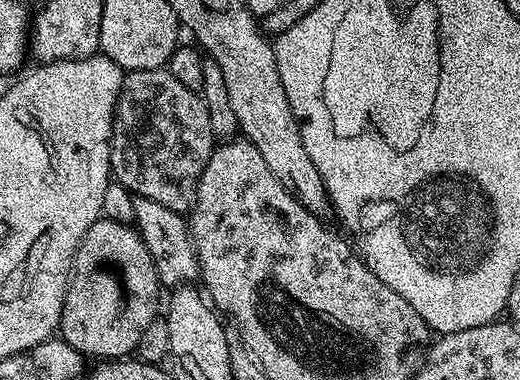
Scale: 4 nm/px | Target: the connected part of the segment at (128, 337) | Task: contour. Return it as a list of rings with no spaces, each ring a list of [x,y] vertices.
[[[105,217],[99,218],[88,229],[88,233],[84,233],[78,253],[74,256],[70,285],[62,306],[61,338],[81,351],[83,356],[95,355],[98,361],[117,361],[129,356],[137,348],[144,329],[148,329],[150,322],[159,314],[158,289],[160,282],[156,265],[142,235],[133,226]]]

